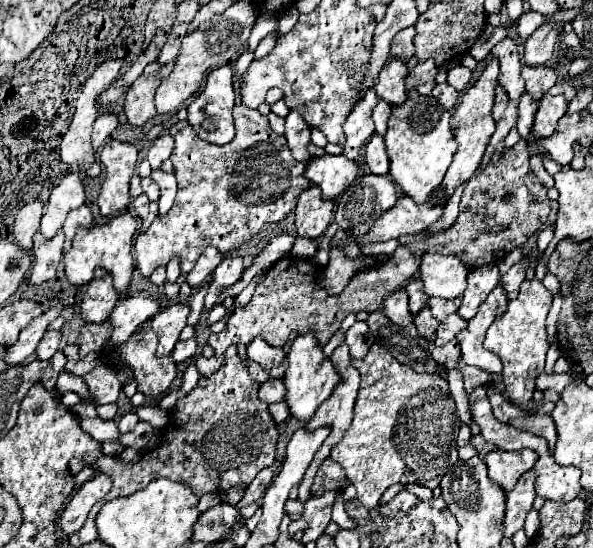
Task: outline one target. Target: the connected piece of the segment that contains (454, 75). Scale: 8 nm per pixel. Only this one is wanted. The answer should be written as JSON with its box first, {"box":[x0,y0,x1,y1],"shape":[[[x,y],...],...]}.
{"box":[447,64,471,92],"shape":[[[457,64],[455,68],[451,68],[447,72],[447,84],[451,84],[453,88],[457,88],[459,92],[465,90],[465,86],[467,86],[469,80],[471,80],[471,70],[465,68],[465,66],[461,66],[461,64]]]}

